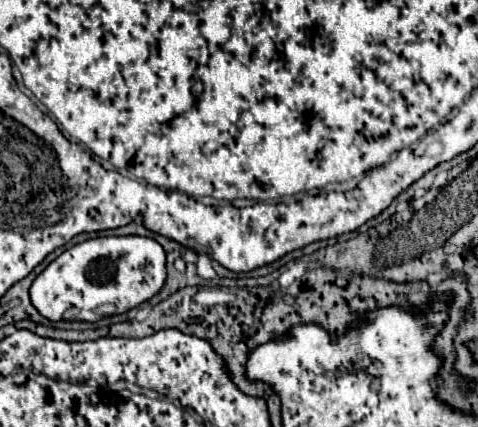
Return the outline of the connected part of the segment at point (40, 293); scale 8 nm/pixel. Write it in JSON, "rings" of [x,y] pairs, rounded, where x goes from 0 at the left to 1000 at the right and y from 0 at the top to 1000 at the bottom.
{"rings":[[[220,553],[220,557],[190,557],[178,562],[128,600],[119,600],[65,665],[61,693],[65,712],[107,754],[119,749],[174,749],[174,754],[203,754],[232,735],[257,735],[295,707],[316,703],[345,665],[347,593],[333,567],[320,557],[299,553]]]}

